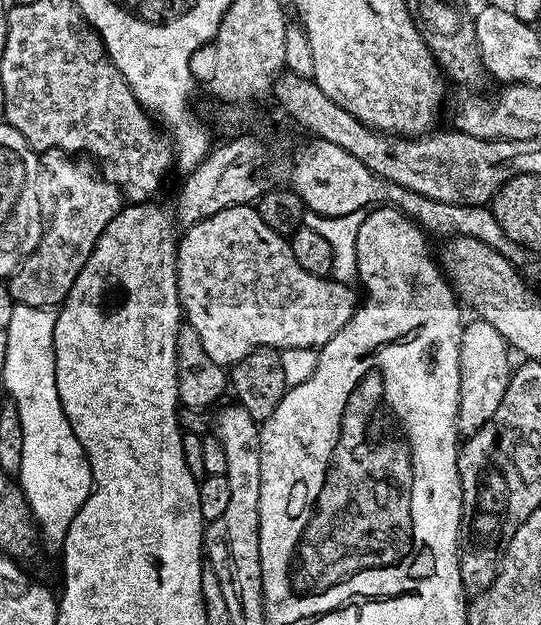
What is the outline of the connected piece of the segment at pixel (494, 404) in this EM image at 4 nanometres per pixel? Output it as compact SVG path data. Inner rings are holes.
M472 320L465 325L460 353L460 411L456 417L456 429L461 435L478 432L478 428L482 428L482 424L486 424L486 420L490 420L490 416L498 412L498 404L502 404L502 396L506 396L506 388L512 379L514 361L512 362L511 356L513 357L508 342L502 336L502 332L494 328L494 324Z

